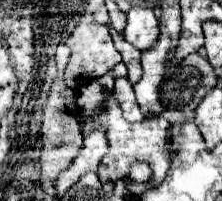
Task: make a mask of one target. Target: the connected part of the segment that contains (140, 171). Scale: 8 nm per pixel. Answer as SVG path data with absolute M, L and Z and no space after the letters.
M135 163L131 167L131 175L129 175L131 181L135 181L135 183L147 183L149 177L151 177L151 169L149 169L147 163Z

